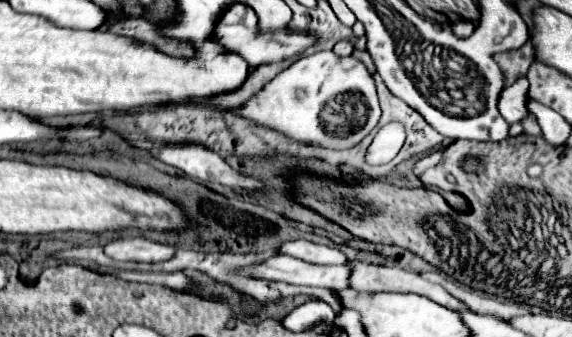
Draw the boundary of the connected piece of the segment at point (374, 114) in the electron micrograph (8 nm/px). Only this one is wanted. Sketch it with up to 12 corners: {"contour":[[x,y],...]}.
{"contour":[[318,51],[238,113],[296,141],[354,147],[382,115],[352,55]]}

